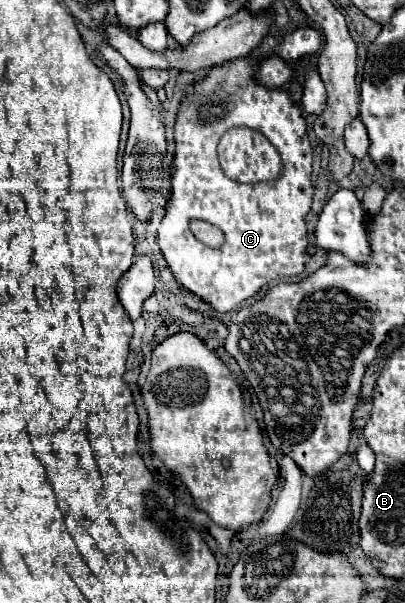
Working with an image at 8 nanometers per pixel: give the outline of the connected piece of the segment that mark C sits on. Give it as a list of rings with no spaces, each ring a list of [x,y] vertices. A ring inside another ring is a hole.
[[[239,57],[232,62],[213,68],[206,77],[194,85],[196,91],[180,105],[178,119],[174,125],[176,151],[174,151],[172,197],[158,229],[160,251],[176,281],[188,291],[202,297],[220,313],[236,309],[242,301],[250,299],[272,279],[292,277],[304,271],[306,247],[308,247],[308,231],[304,217],[312,205],[312,181],[310,181],[312,145],[308,141],[306,123],[300,109],[290,101],[286,91],[258,85],[258,81],[254,79],[254,71],[258,69],[258,63],[254,63],[250,57]],[[236,125],[246,125],[258,133],[264,133],[268,141],[278,149],[284,169],[274,181],[240,185],[224,175],[218,163],[216,145],[222,133]],[[190,217],[204,219],[220,227],[226,235],[224,245],[220,249],[210,249],[204,243],[200,243],[188,229]]]

